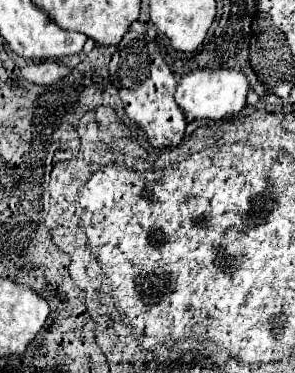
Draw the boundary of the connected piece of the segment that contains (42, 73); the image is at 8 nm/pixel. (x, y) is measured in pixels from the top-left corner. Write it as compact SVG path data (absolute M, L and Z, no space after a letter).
M37 61L21 69L21 75L29 83L37 83L37 85L53 85L55 81L63 79L67 73L69 73L69 67L57 61Z

